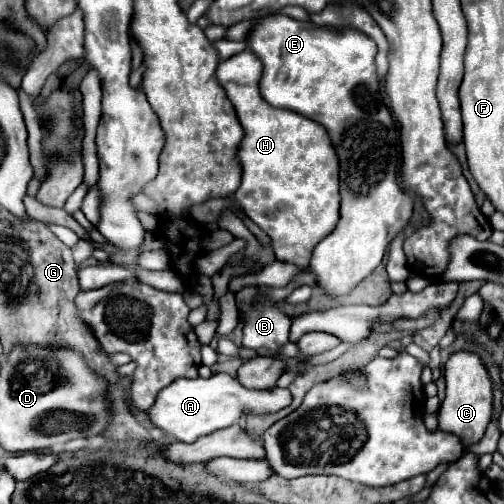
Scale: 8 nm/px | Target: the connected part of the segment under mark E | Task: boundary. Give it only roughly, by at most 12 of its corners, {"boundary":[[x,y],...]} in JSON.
{"boundary":[[274,15],[248,45],[262,97],[324,125],[340,221],[310,269],[346,295],[414,197],[376,43]]}

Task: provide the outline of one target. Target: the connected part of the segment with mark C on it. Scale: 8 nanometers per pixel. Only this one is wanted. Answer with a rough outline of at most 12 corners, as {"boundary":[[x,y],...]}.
{"boundary":[[478,353],[446,361],[440,429],[468,447],[492,419],[492,381]]}

